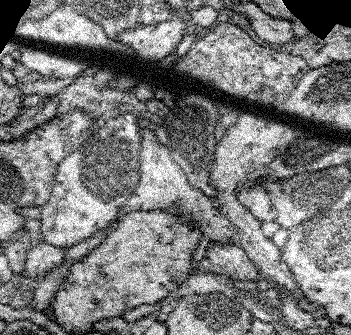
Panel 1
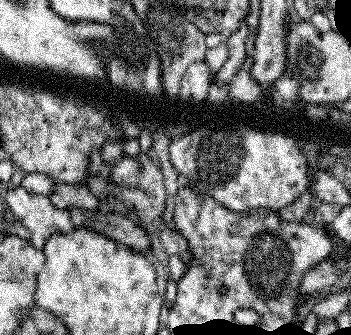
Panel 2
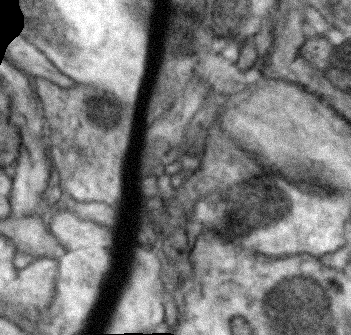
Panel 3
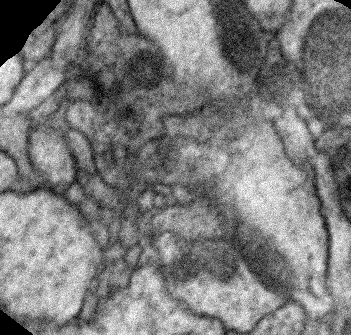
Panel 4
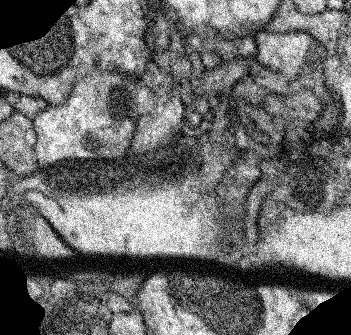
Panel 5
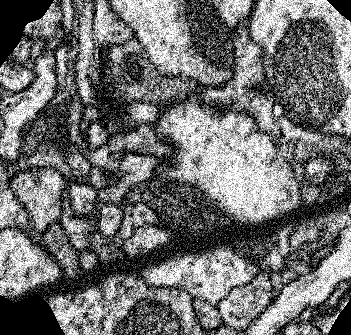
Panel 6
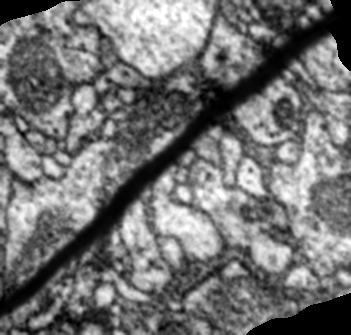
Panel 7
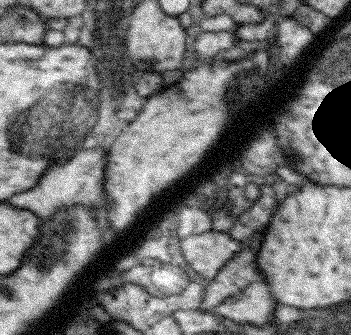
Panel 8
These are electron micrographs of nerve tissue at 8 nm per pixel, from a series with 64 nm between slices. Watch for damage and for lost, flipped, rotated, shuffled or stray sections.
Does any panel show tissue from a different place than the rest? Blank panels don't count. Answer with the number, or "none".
7

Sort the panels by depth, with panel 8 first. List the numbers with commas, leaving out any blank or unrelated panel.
8, 6, 5, 4, 3, 2, 1

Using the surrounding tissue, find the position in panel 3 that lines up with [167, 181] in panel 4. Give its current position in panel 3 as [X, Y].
[171, 160]

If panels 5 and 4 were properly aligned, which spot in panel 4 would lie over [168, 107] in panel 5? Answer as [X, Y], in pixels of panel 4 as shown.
[161, 228]

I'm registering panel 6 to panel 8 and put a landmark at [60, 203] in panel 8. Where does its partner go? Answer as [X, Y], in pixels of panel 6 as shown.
[229, 53]

